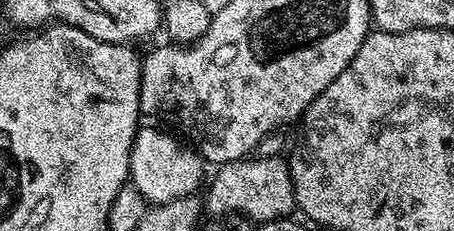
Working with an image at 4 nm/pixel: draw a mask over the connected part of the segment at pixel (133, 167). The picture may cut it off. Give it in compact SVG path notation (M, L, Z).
M141 126L136 133L129 155L131 184L142 193L145 202L155 205L183 199L193 194L204 175L205 162L189 144L184 145L174 136L158 129Z

